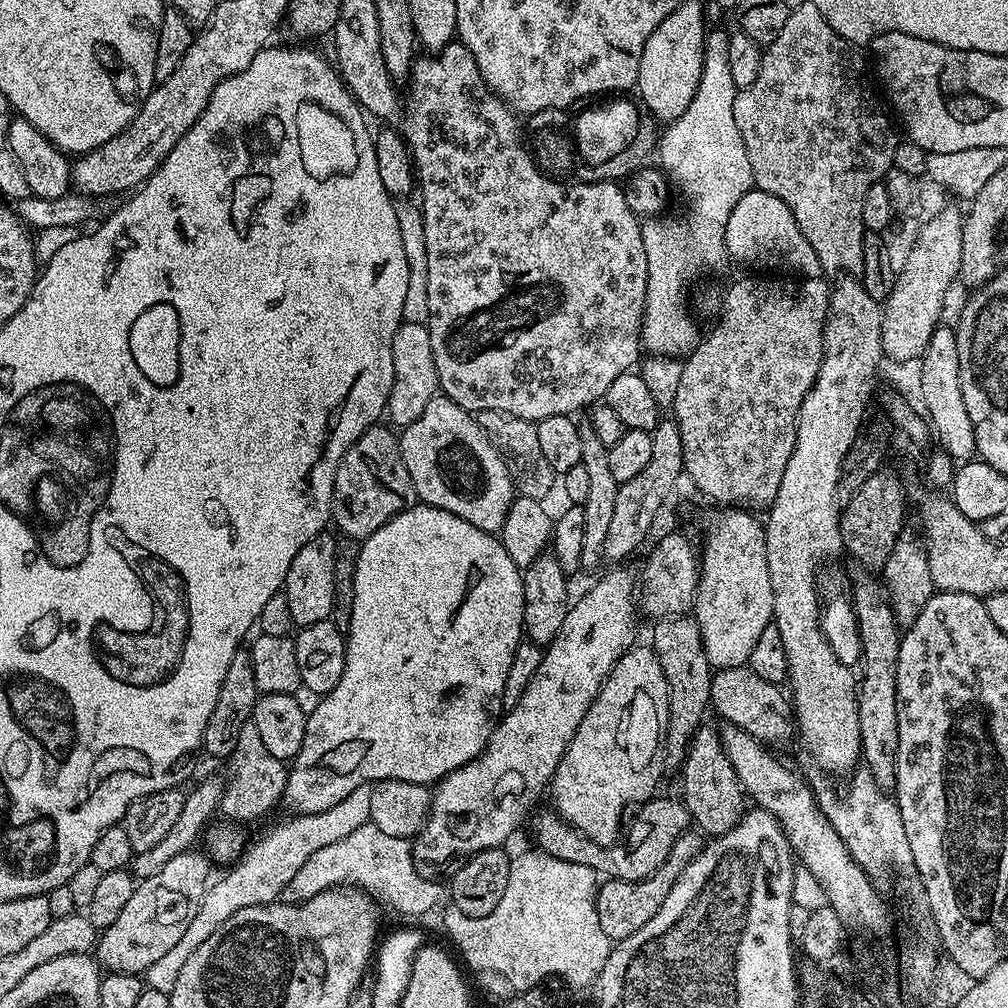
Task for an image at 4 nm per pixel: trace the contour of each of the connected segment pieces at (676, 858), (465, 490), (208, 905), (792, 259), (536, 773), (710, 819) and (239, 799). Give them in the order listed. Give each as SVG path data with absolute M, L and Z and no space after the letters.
M689 830L682 833L674 842L666 862L662 862L662 866L658 866L658 870L654 870L654 874L650 874L645 880L626 882L605 879L596 889L596 909L598 922L602 925L602 930L606 930L608 939L619 942L642 930L642 926L646 926L646 922L650 922L650 918L658 914L662 902L666 902L666 894L670 894L674 882L678 882L682 870L686 870L686 866L690 866L690 862L698 858L705 843L705 837L699 831Z
M437 394L422 410L422 418L403 428L398 439L402 462L406 462L416 495L423 503L450 510L478 530L499 533L514 499L512 479L502 454L486 438L473 413Z
M365 786L351 792L342 802L338 802L338 806L330 806L330 810L305 816L289 815L289 820L274 825L261 840L256 840L253 844L251 841L240 853L239 860L225 871L228 873L205 891L202 906L198 906L198 914L194 914L190 926L186 926L182 939L164 957L158 958L154 966L148 968L147 987L172 992L186 958L190 958L190 954L194 954L194 950L198 950L198 946L202 946L202 942L206 942L206 938L210 938L210 934L214 934L214 930L218 930L226 918L238 914L238 910L246 910L246 906L277 903L290 878L312 854L321 850L322 846L333 845L358 827L369 823L371 793L371 787Z
M758 187L742 194L742 198L738 198L738 206L730 210L724 251L729 261L737 260L744 270L756 274L779 274L784 278L801 280L819 280L825 275L822 262L818 262L818 254L814 254L814 246L810 246L802 230L798 230L798 222L794 222L790 206L786 206L782 198L774 198L774 194L766 194Z
M628 566L609 567L612 569L577 604L575 601L569 607L566 622L562 622L562 630L558 630L558 634L544 648L544 657L534 678L530 678L530 686L526 686L516 705L499 717L483 754L466 766L454 770L435 785L428 821L411 841L412 857L417 865L448 864L451 860L460 862L475 852L507 845L516 827L524 819L524 823L529 819L530 813L537 807L536 799L543 792L545 795L551 785L558 762L566 754L582 718L586 718L586 710L590 710L605 678L618 658L622 658L622 654L626 654L637 643L638 576L635 571L631 572L624 567Z
M700 727L688 744L688 753L678 769L679 795L692 815L692 824L701 833L715 838L725 836L744 817L746 796L740 787L740 779L734 774L734 766L730 766L730 758L726 758L726 750L720 745L719 731L708 727Z
M251 722L244 724L238 734L238 742L230 757L232 769L226 775L224 793L220 799L219 815L228 822L240 820L256 820L263 812L271 810L284 799L284 787L288 781L288 768L285 761L274 758L262 738L258 738L258 730Z

